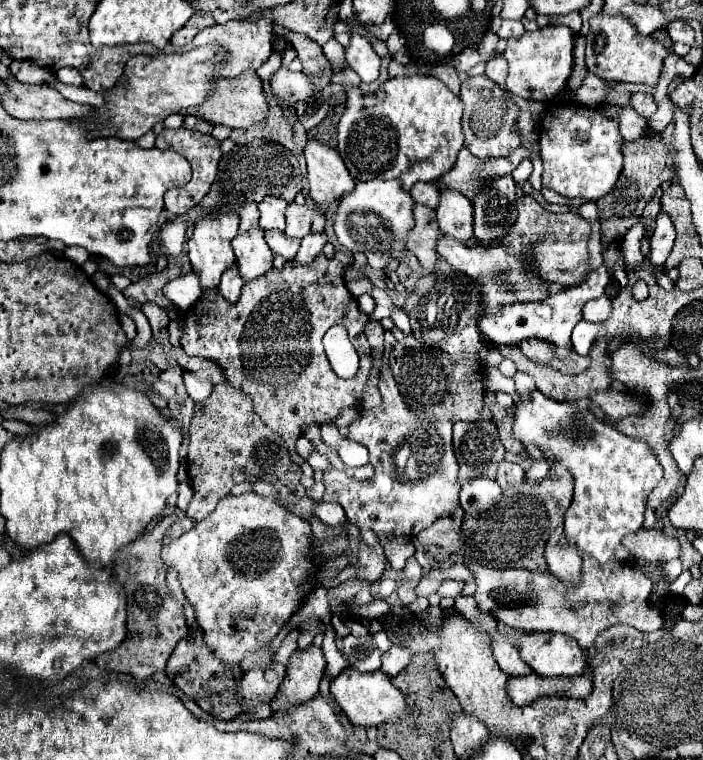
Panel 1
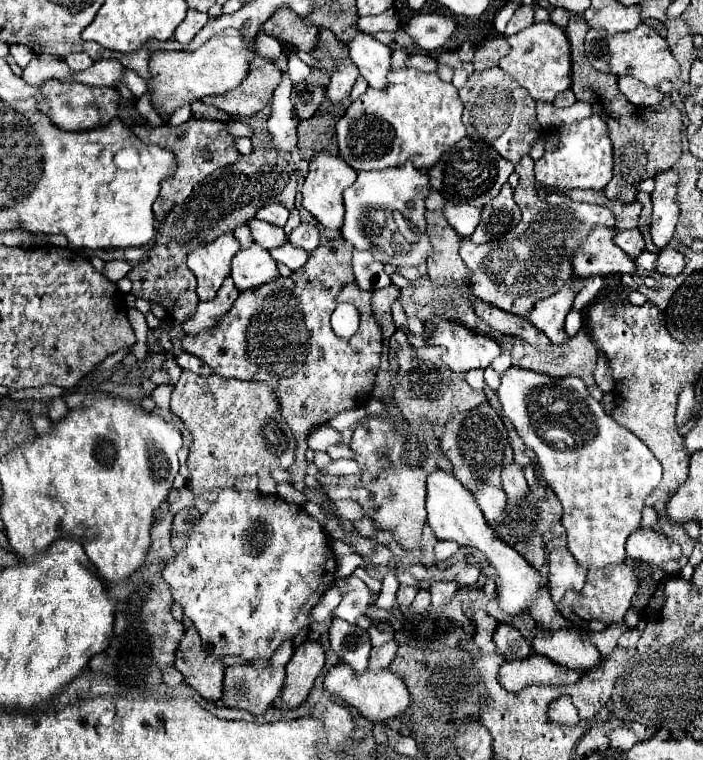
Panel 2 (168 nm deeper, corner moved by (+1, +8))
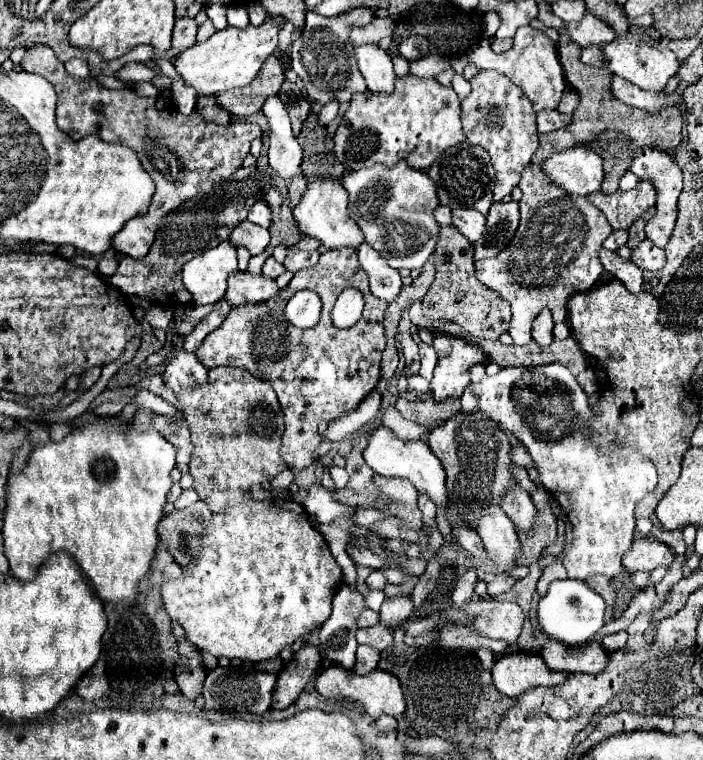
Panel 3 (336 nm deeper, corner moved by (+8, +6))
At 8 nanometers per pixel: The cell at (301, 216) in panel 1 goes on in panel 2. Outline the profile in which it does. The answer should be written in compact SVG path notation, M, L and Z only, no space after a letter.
M299 223L291 233L289 233L289 241L297 247L307 249L309 253L317 249L319 245L319 229L315 225L309 223Z

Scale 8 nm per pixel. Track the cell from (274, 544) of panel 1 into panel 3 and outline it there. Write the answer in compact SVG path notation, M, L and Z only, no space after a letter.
M250 499L214 515L196 559L184 567L182 581L162 583L162 601L170 619L182 625L186 637L200 651L208 651L214 657L266 661L278 657L282 649L292 647L298 637L328 619L332 597L340 583L342 569L300 503L292 499Z

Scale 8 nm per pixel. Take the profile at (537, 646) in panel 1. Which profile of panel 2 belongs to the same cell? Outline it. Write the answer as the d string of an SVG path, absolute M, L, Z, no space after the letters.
M539 629L531 647L535 653L569 669L589 671L601 661L599 649L577 629Z

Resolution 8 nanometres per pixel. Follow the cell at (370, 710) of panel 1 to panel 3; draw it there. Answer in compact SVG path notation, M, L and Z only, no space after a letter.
M330 665L326 671L322 671L318 675L316 691L326 699L352 699L372 719L378 719L384 713L392 715L392 717L400 717L404 713L404 709L406 709L400 681L396 679L396 675L392 675L388 671L382 671L382 669L376 669L376 671L368 673L368 675L356 675L354 671L348 671L344 667L340 667L340 665Z

